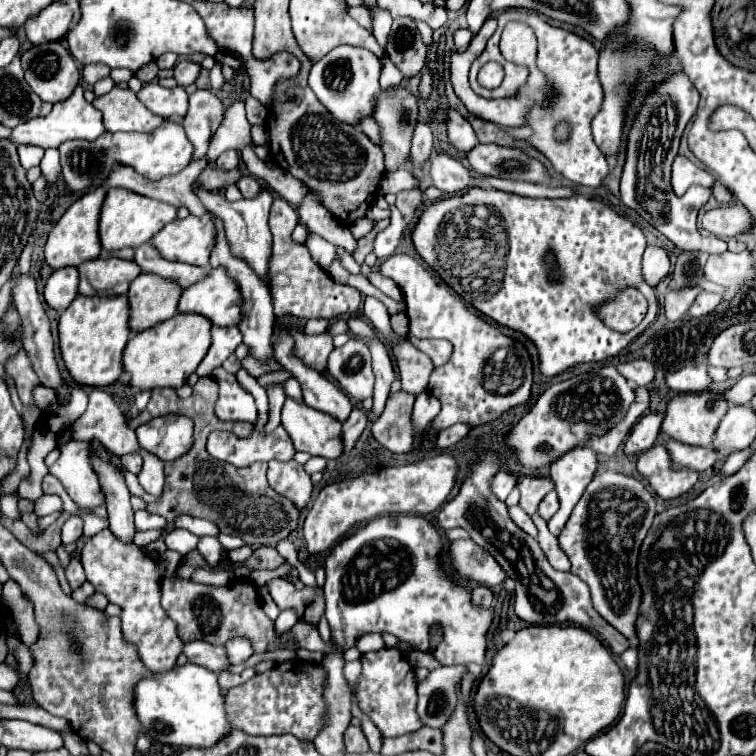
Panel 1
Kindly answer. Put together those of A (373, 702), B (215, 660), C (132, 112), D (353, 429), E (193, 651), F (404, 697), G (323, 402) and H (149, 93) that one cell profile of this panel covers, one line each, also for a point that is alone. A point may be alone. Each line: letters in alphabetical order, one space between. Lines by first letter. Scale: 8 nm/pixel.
A F
B E
C
D
G
H

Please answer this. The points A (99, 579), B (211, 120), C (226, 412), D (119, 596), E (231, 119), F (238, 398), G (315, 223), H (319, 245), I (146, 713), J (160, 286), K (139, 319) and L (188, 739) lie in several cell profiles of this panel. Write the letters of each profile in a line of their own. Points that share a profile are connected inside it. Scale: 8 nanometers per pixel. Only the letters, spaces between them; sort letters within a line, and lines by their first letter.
A D
B
C F
E
G
H
I L
J K

